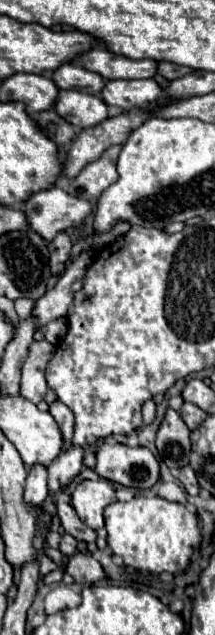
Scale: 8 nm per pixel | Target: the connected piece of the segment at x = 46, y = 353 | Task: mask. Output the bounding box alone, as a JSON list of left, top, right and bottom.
[21,341,55,403]

